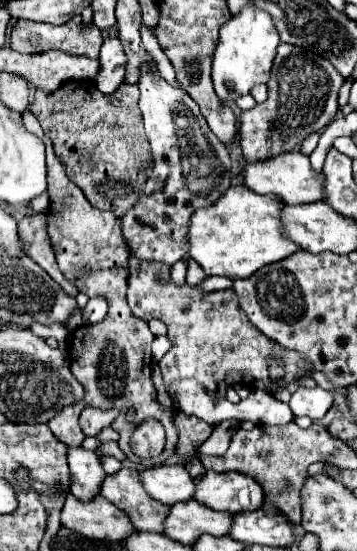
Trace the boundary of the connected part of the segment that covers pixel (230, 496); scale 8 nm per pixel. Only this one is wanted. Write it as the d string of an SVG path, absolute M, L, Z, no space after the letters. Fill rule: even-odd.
M207 472L195 478L193 500L219 512L257 510L263 502L263 490L253 478L237 472ZM243 498L243 506L241 506Z

